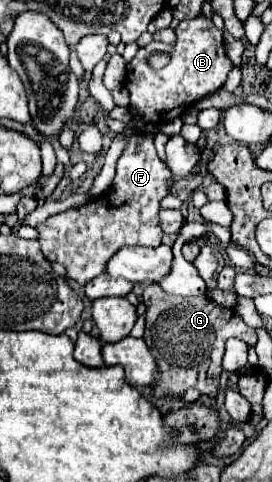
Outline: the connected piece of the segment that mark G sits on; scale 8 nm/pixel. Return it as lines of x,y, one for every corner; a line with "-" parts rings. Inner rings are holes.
148,286
144,288
142,302
146,304
144,342
156,358
162,378
154,386
154,396
182,398
188,388
196,388
200,394
216,398
226,344
224,340
236,336
242,340
250,340
250,346
256,346
256,330
246,326
236,312
216,306
206,296
168,296
162,292
160,286

